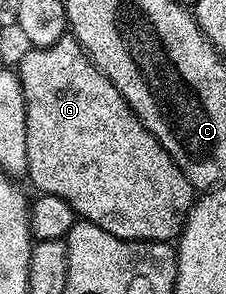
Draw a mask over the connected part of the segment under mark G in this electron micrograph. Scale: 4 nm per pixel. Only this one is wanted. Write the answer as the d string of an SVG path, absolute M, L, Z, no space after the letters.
M72 35L62 36L49 48L30 47L26 51L27 53L19 59L18 65L16 64L16 72L22 84L24 103L26 104L26 126L28 127L28 167L26 172L28 181L38 188L37 192L56 195L60 199L64 199L64 203L68 203L68 207L72 207L81 220L91 221L96 227L104 227L104 231L108 231L108 235L116 235L125 241L170 243L181 237L182 228L186 226L186 216L190 214L190 209L196 200L196 190L193 185L188 183L184 171L180 171L180 167L174 162L169 151L158 142L157 136L153 132L150 134L151 130L143 125L142 120L130 109L130 102L122 96L121 88L113 85L108 79L108 75L104 75L98 70L98 66L92 63L90 56L82 50L80 43Z

